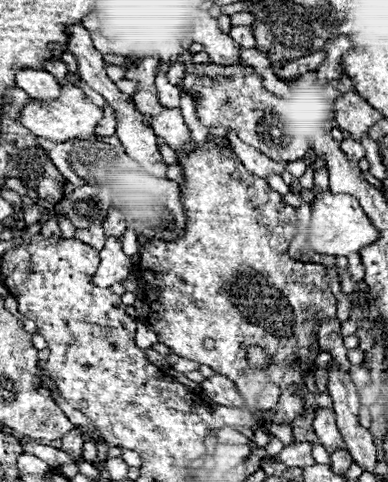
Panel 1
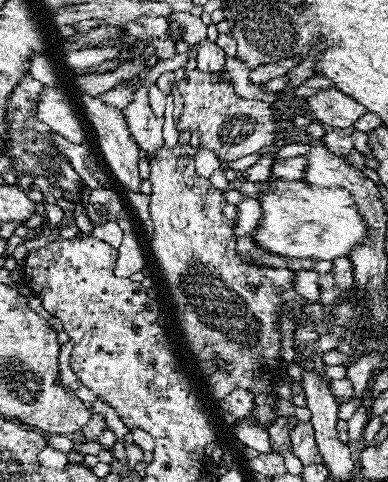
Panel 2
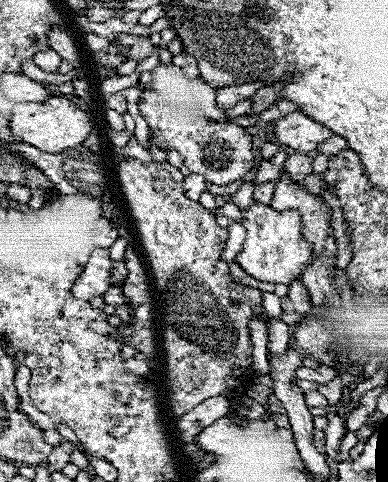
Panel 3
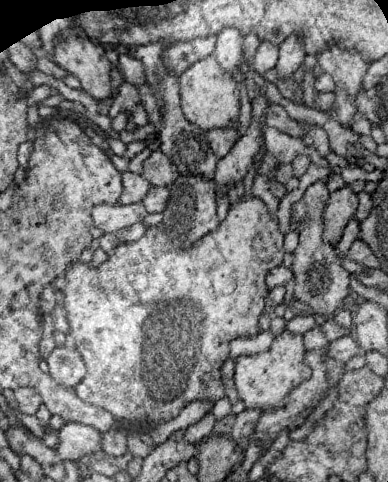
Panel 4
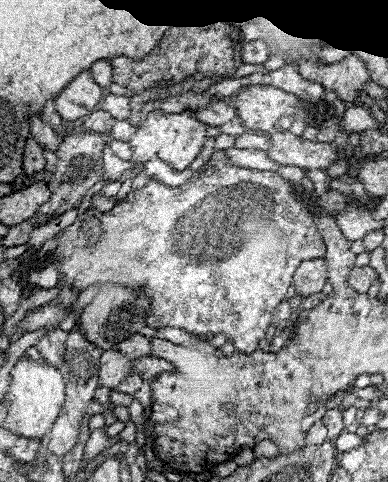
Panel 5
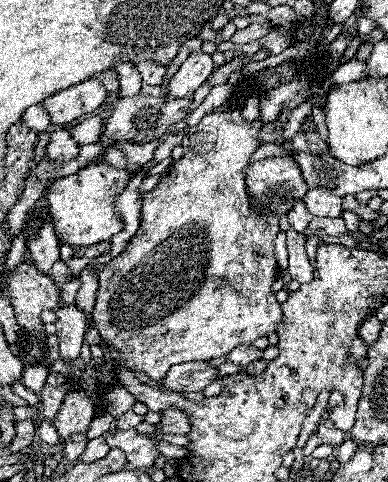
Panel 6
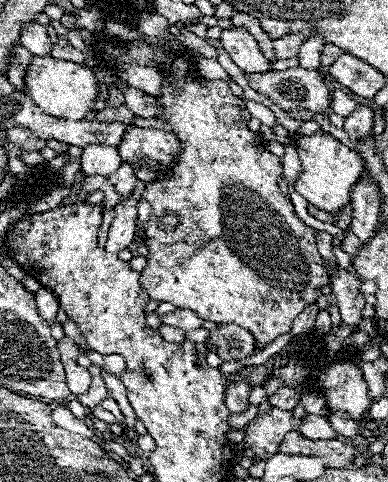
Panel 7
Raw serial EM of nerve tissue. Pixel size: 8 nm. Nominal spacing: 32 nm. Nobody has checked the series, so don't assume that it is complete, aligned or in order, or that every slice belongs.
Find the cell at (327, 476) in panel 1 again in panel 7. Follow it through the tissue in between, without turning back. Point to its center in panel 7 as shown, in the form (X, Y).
(318, 427)

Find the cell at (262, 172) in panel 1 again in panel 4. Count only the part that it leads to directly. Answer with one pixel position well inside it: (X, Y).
(279, 276)

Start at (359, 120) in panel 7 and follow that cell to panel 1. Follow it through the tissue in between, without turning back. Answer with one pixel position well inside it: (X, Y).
(353, 150)

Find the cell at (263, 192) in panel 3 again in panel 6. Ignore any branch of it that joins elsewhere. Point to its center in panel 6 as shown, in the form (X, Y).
(90, 153)

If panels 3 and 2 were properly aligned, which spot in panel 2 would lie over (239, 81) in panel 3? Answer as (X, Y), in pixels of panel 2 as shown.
(270, 61)

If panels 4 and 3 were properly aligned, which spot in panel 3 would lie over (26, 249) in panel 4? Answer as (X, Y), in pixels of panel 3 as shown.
(78, 369)

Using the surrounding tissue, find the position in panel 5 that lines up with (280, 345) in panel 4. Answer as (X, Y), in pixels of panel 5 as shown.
(149, 149)

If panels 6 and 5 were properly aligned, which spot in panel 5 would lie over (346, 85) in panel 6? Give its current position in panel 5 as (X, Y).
(10, 387)

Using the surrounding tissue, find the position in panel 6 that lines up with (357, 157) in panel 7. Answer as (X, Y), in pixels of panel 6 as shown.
(53, 185)

